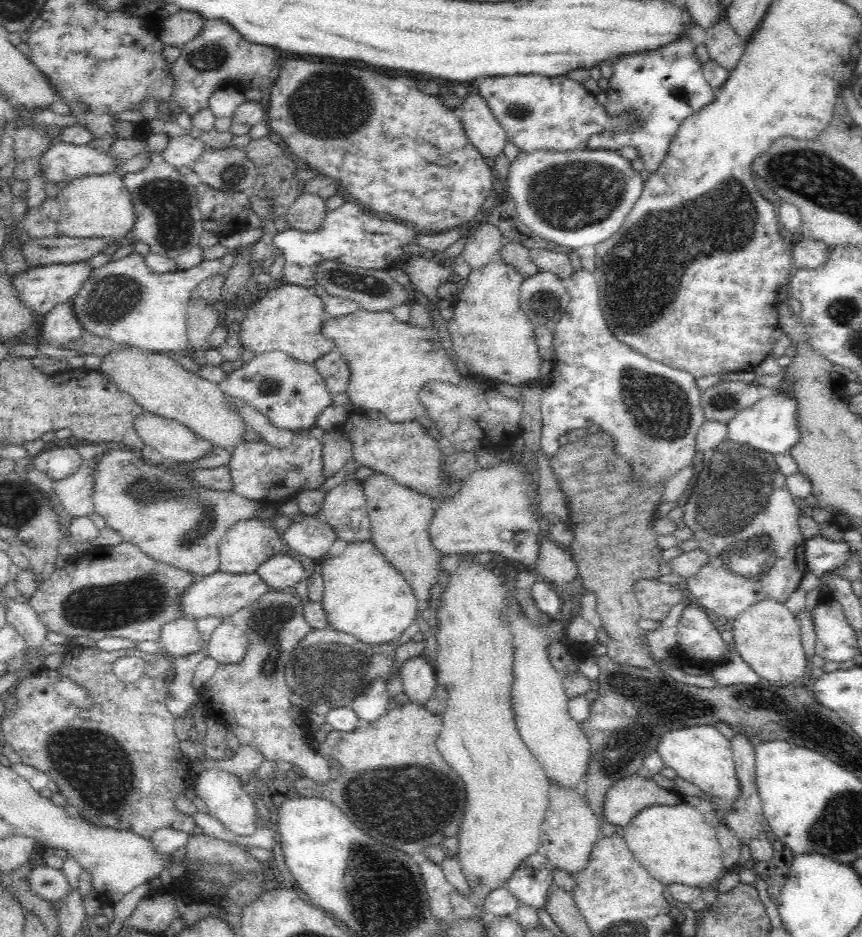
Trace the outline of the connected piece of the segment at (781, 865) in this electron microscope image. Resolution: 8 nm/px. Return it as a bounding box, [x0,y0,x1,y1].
[757,830,794,900]

